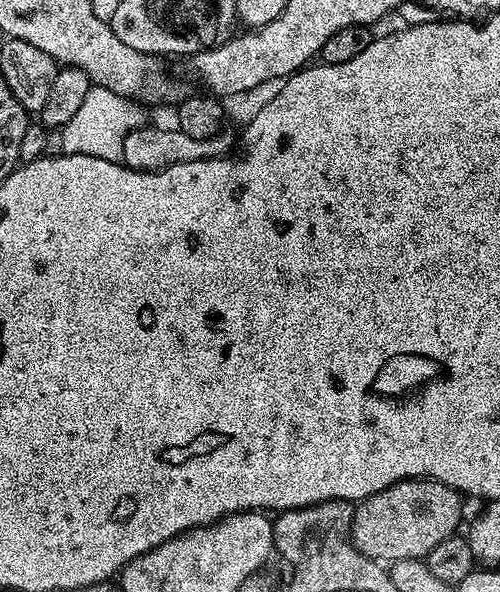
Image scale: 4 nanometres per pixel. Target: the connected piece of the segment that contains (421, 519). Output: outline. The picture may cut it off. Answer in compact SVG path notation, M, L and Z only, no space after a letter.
M402 479L355 506L350 540L358 551L375 562L427 558L438 543L457 532L462 517L462 499L461 492L435 479Z

